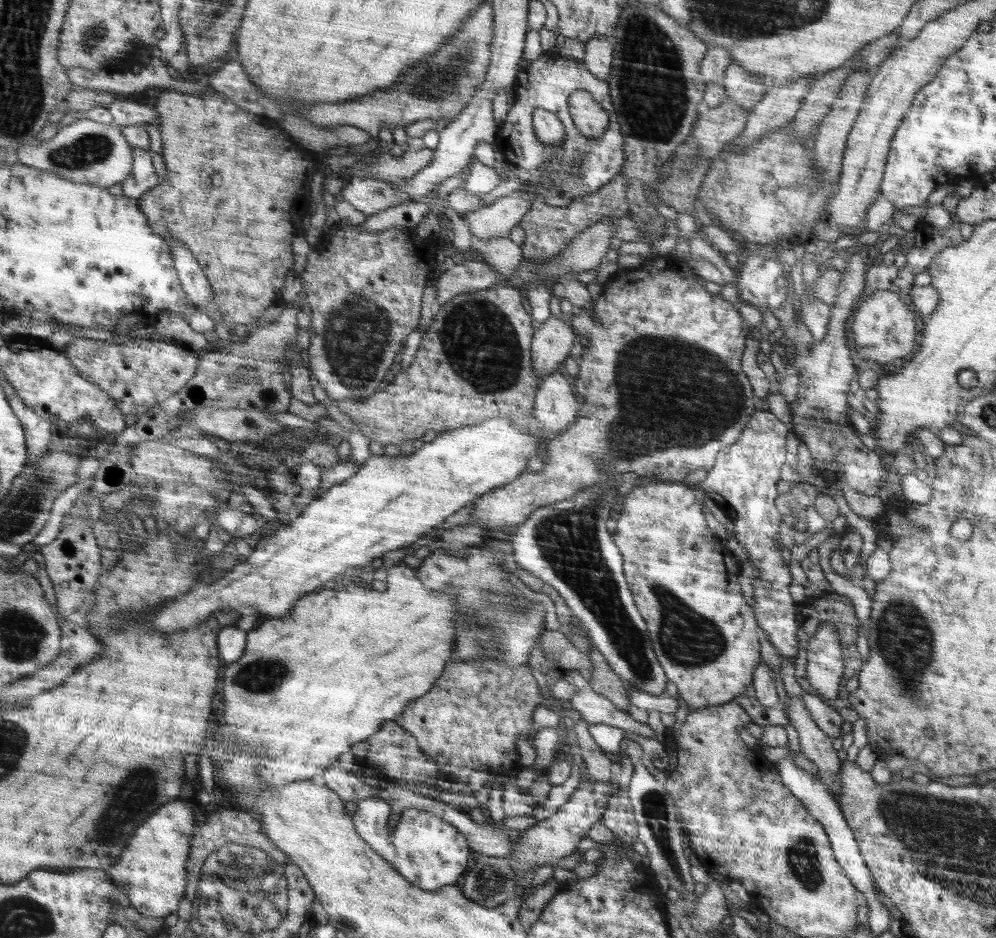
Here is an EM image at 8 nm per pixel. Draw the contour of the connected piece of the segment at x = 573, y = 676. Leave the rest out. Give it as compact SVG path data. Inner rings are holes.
M578 669L565 670L560 679L565 679L577 686L577 693L572 696L570 702L572 702L572 708L580 712L582 719L588 725L608 724L647 738L655 737L654 730L651 730L647 724L636 722L629 713L615 707L608 698L595 693Z

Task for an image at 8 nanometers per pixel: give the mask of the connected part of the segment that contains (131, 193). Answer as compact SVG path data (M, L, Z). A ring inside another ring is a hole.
M135 148L136 163L131 176L123 183L123 192L130 198L141 199L147 192L160 185L161 177L154 168L154 158L150 150Z

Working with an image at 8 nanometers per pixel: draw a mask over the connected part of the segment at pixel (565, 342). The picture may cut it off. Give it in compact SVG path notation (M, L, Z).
M550 317L540 324L532 341L533 367L540 386L545 377L564 363L575 340L573 328L558 318Z

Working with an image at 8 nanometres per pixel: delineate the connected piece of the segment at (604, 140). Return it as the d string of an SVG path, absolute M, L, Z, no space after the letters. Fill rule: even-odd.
M542 53L538 59L528 62L516 76L513 84L514 105L507 115L504 123L499 125L499 133L495 137L492 146L497 155L512 167L527 171L539 171L540 175L551 174L559 176L557 180L559 190L565 192L563 196L572 199L584 197L590 193L600 192L601 188L616 178L622 171L626 162L623 149L623 137L617 124L617 115L610 98L610 86L605 80L596 78L582 62L576 64L570 57L551 58L548 53ZM575 90L588 90L592 98L609 115L608 125L599 138L586 138L576 128L569 112L569 96ZM543 108L552 112L563 125L563 144L550 148L537 140L533 130L534 110ZM577 166L579 174L574 178L567 178L569 168Z

